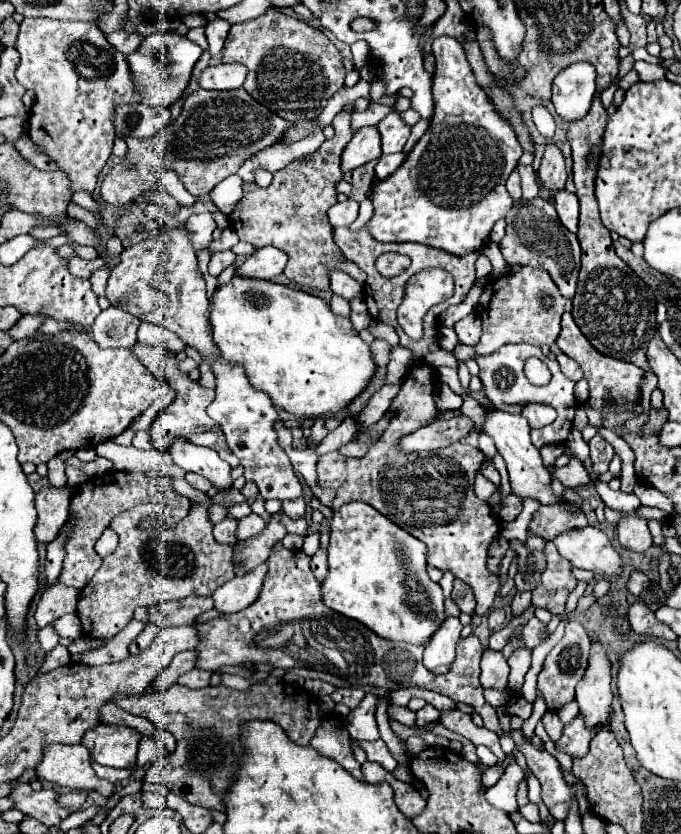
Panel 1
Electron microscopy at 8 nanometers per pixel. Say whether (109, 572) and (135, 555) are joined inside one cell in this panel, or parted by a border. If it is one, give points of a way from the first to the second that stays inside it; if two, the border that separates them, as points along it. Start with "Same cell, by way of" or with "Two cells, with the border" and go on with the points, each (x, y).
Same cell, by way of (123, 567)

